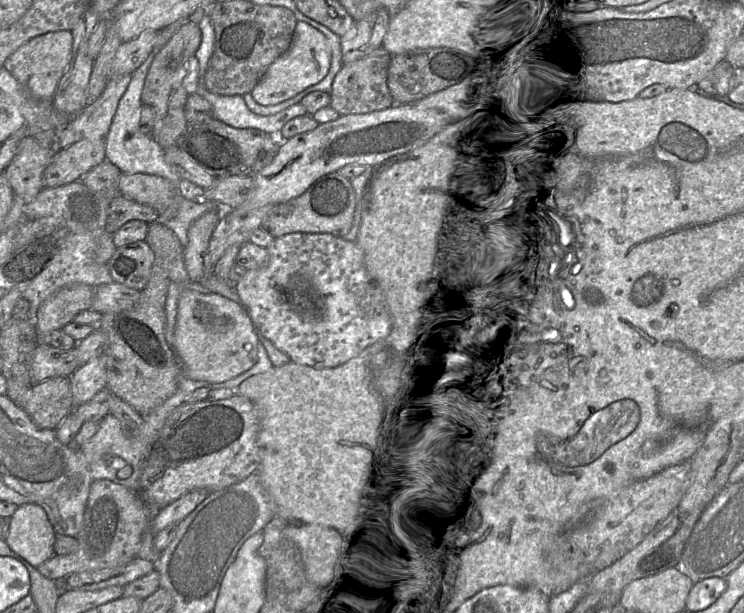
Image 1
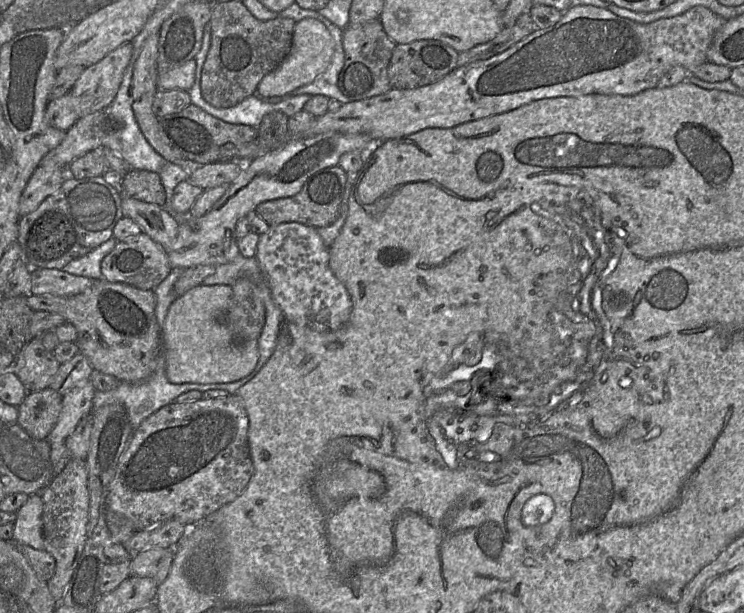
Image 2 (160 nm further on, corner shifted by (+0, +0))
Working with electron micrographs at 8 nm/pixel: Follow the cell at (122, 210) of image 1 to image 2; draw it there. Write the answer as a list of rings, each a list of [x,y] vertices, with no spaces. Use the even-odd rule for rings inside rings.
[[[130,168],[118,181],[118,188],[126,197],[161,207],[165,203],[165,190],[159,174],[155,172]]]

